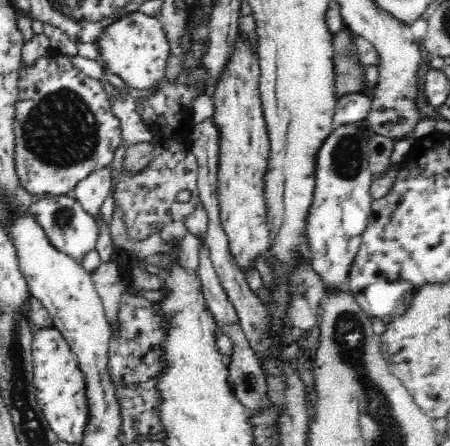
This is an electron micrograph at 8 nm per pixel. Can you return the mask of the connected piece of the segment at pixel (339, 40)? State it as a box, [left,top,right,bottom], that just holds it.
[332,27,368,98]

